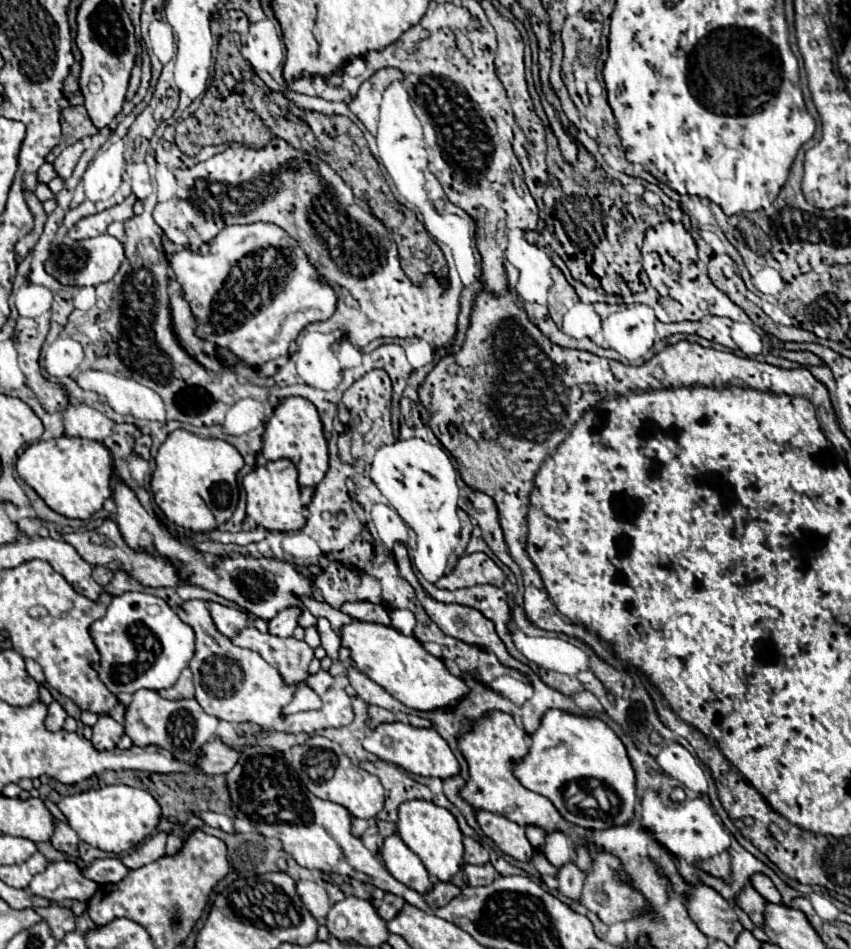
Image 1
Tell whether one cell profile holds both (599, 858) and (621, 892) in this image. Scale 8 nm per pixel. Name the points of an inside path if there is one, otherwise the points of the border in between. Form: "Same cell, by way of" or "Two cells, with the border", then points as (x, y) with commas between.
Same cell, by way of (608, 877)

